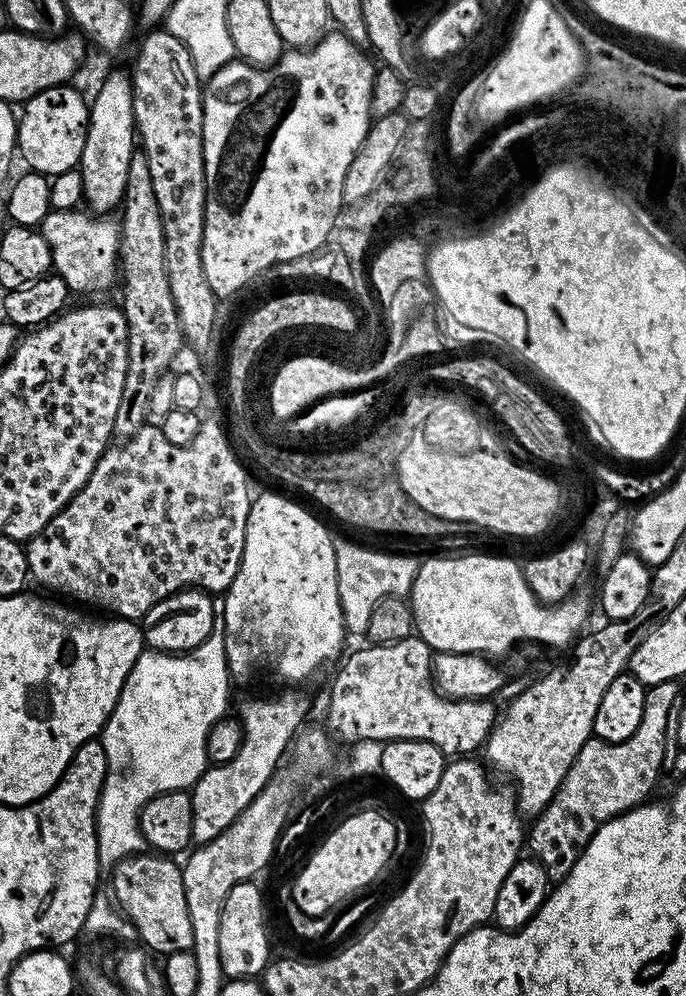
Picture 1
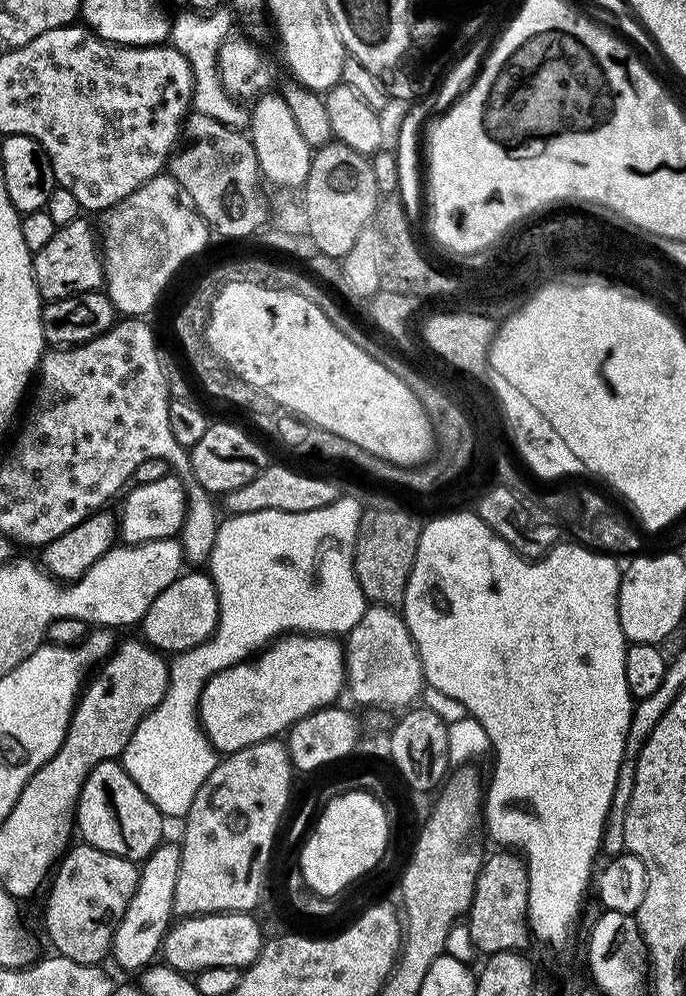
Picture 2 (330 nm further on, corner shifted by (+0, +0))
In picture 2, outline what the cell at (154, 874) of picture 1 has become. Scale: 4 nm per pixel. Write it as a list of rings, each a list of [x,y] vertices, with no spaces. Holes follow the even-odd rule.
[[[83,842],[73,843],[51,877],[52,889],[48,892],[48,905],[44,908],[44,928],[48,931],[49,942],[56,947],[53,949],[79,964],[99,965],[104,962],[100,960],[107,961],[112,932],[116,923],[124,917],[140,873],[141,869],[131,860],[106,854],[106,850],[98,850]]]

